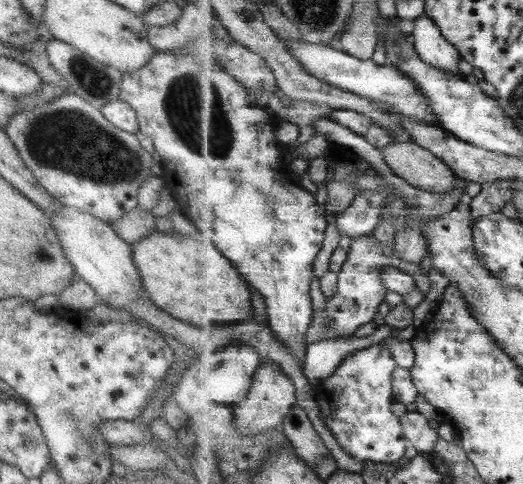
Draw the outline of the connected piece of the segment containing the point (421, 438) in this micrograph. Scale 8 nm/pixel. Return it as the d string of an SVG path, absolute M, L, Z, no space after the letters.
M412 408L400 419L410 444L416 450L426 454L436 451L436 443L443 435L437 424Z

